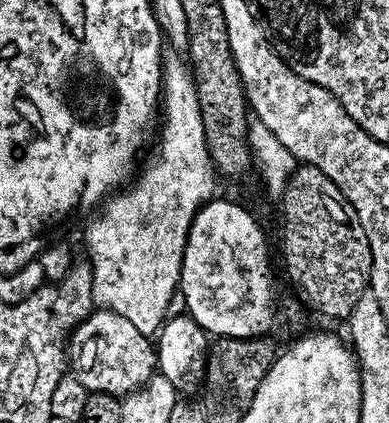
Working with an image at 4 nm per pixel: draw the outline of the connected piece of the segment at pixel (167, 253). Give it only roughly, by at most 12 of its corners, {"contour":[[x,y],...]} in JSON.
{"contour":[[186,60],[157,160],[85,231],[98,308],[153,337],[218,180]]}

